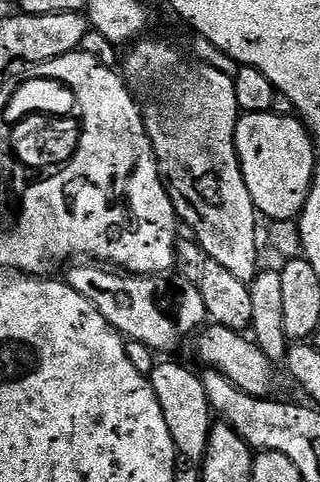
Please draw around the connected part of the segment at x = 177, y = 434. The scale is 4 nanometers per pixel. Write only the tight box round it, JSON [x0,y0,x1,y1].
[151,363,211,461]

